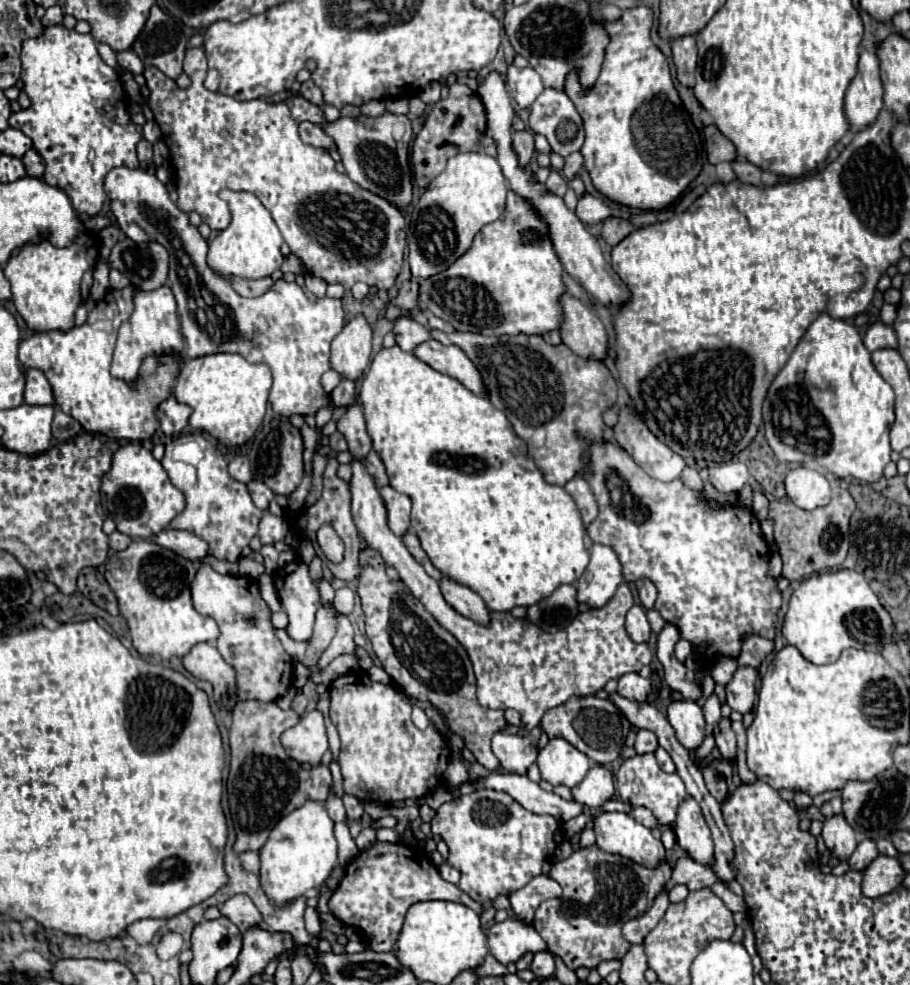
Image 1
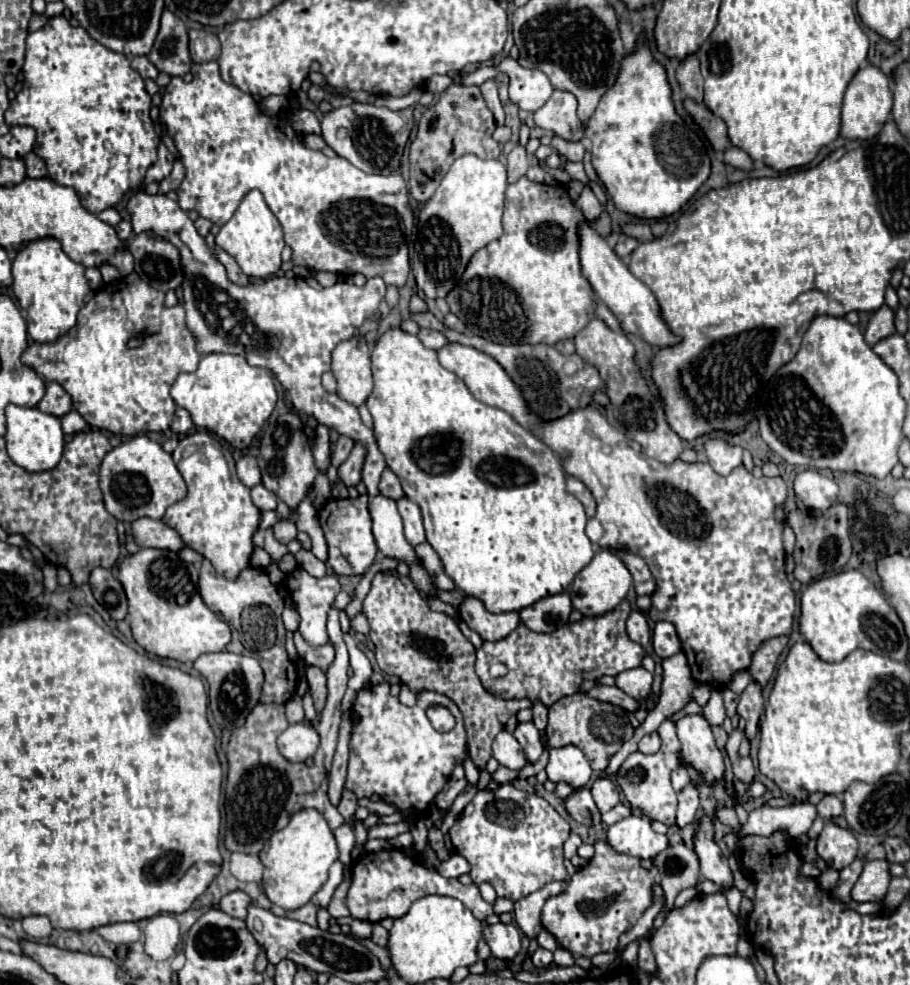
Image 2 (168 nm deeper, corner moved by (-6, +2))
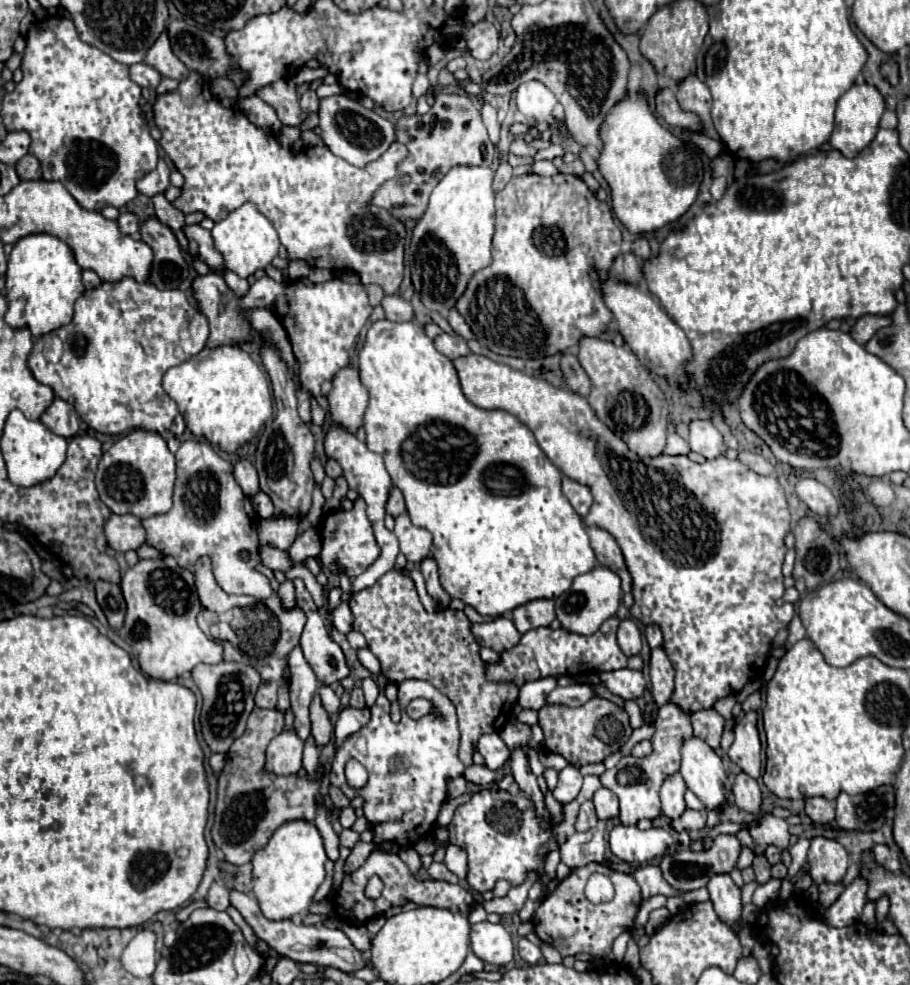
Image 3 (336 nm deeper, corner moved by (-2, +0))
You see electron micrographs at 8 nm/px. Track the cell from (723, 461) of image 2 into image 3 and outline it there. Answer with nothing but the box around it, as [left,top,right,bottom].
[688,420,726,460]

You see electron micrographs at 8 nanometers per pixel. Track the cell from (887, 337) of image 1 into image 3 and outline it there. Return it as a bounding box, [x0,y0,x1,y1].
[850,314,890,346]

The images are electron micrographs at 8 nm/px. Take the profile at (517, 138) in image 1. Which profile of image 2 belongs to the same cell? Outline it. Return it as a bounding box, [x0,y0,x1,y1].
[508,144,530,182]

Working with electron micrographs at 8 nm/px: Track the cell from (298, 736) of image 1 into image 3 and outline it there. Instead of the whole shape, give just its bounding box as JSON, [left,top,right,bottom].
[264,730,304,776]

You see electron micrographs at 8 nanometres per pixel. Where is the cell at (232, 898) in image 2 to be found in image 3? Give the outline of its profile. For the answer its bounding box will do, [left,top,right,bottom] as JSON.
[206,880,230,910]

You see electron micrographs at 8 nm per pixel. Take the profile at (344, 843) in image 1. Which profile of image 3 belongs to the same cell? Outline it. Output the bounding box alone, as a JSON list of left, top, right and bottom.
[212,708,318,866]

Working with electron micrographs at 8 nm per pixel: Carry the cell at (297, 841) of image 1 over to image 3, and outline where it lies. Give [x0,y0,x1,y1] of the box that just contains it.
[252,820,328,920]

